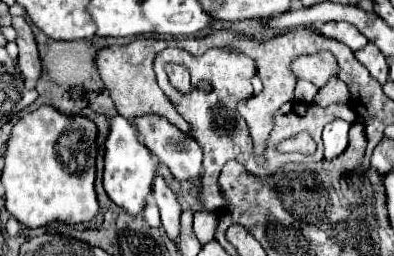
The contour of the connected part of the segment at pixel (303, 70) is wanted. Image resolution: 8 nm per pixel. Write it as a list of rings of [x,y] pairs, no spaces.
[[[317,52],[311,56],[297,56],[291,62],[291,70],[297,78],[323,86],[331,76],[337,74],[337,62],[331,52]]]

